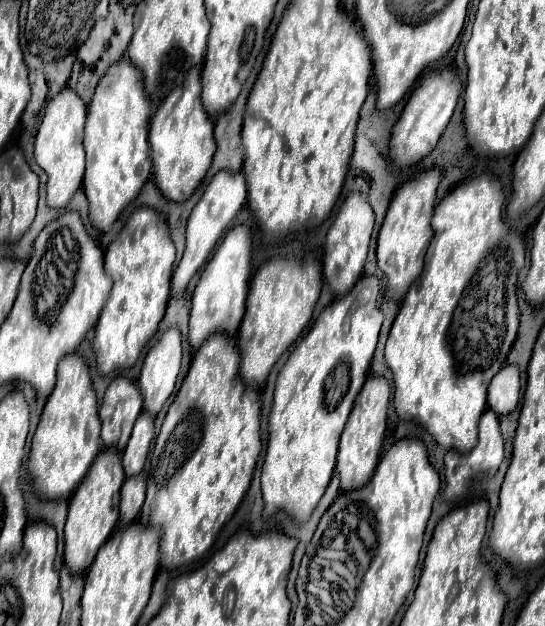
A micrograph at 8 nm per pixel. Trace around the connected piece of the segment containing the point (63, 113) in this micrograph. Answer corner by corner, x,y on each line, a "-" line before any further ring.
70,88
60,90
60,94
54,96
44,108
42,124
38,128
36,142
34,142
34,158
36,158
36,164
48,174
46,190
48,190
48,206
50,208
64,208
68,204
68,200
74,196
74,192
82,186
84,120
86,120
86,104

